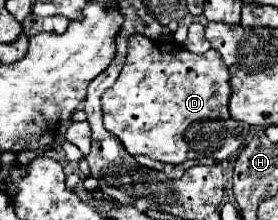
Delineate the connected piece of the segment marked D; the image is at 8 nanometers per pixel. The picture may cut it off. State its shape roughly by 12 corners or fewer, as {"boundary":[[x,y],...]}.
{"boundary":[[136,33],[102,95],[130,155],[224,161],[248,137],[214,49]]}

